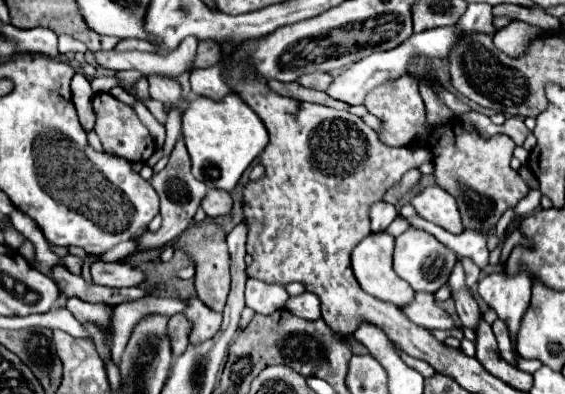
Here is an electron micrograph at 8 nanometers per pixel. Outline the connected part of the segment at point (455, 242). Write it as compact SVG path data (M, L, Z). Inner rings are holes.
M421 218L419 228L431 232L433 236L437 236L447 248L451 248L455 254L463 254L463 256L471 256L471 260L479 266L485 268L489 264L489 250L487 250L487 238L491 232L475 232L475 230L465 230L461 234L449 234L447 230L427 222Z

